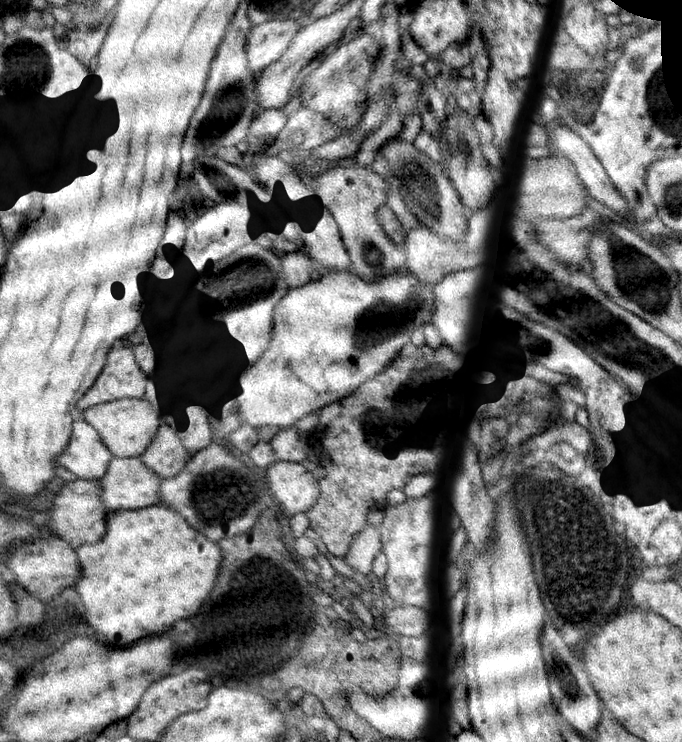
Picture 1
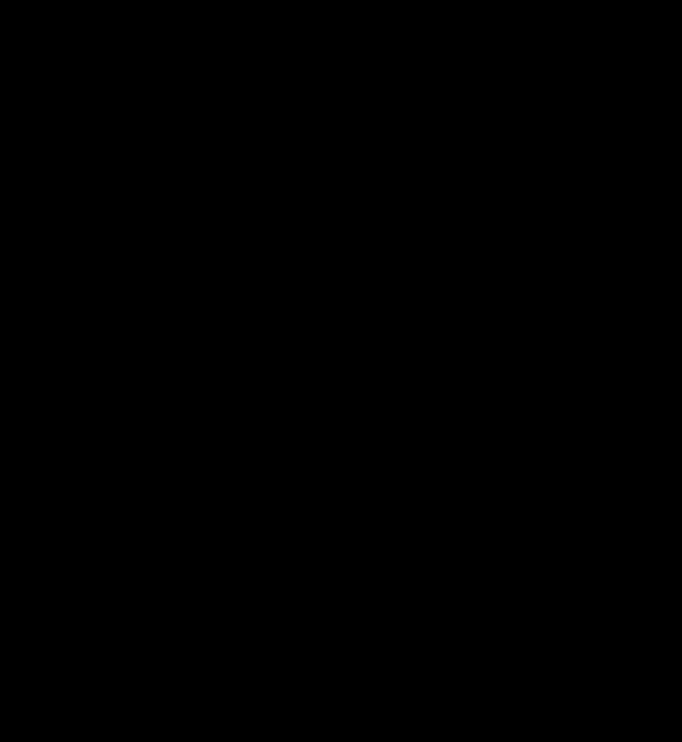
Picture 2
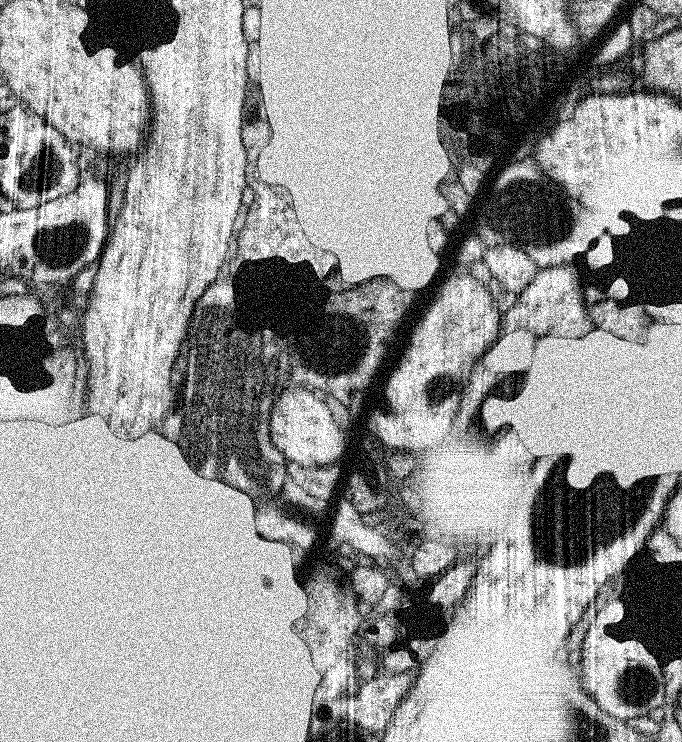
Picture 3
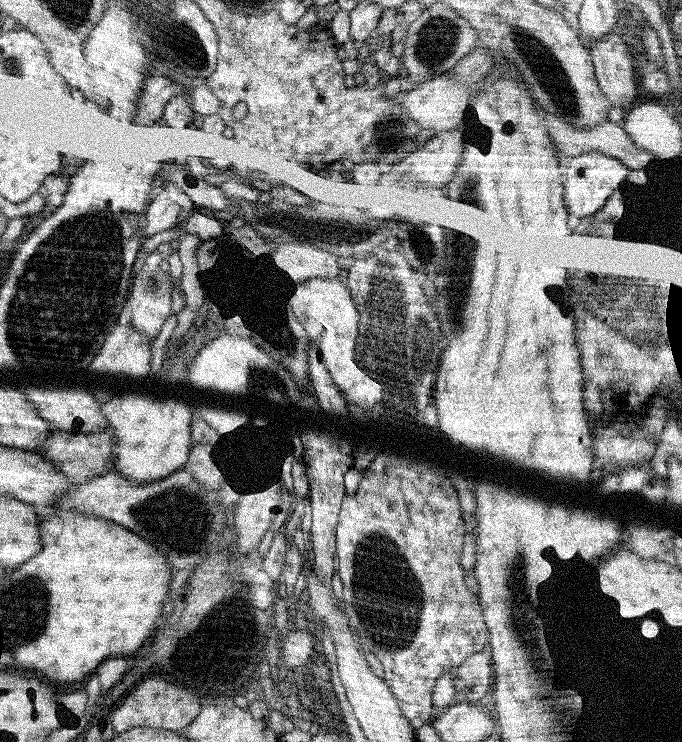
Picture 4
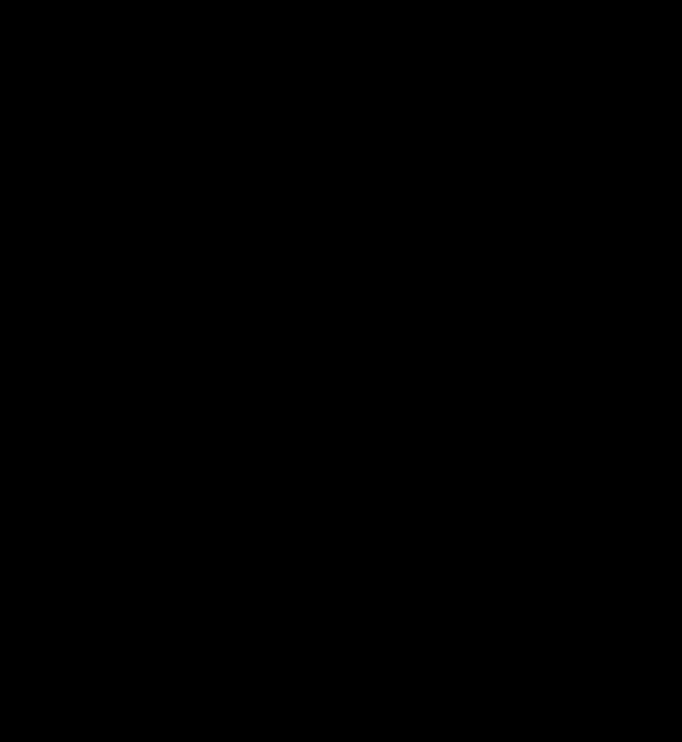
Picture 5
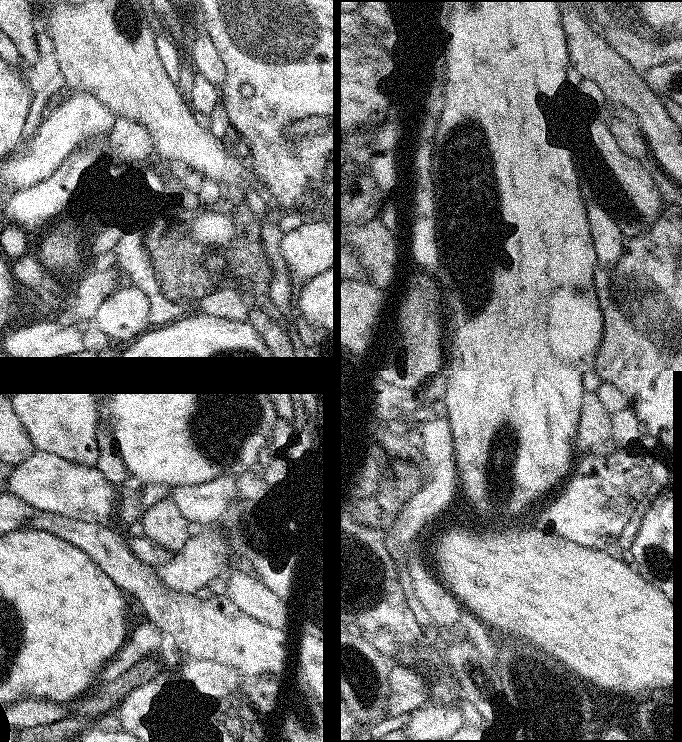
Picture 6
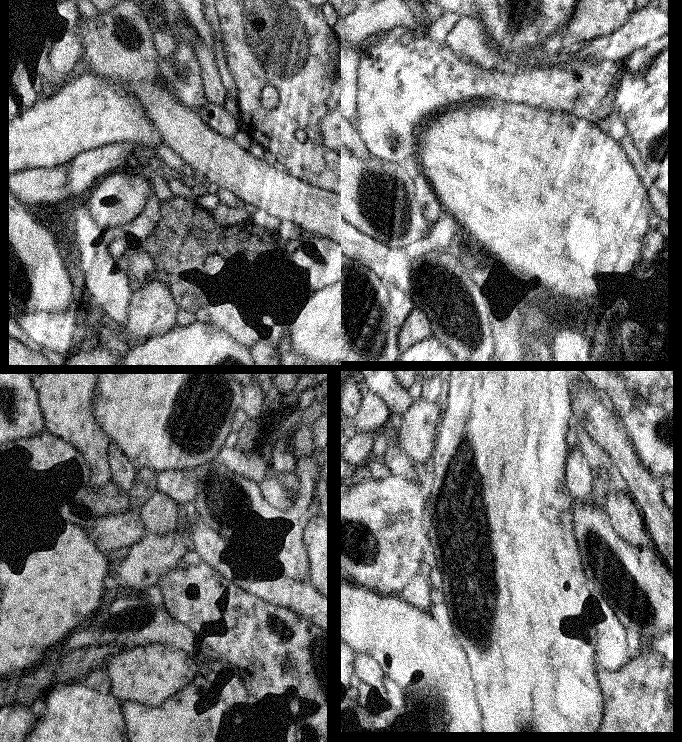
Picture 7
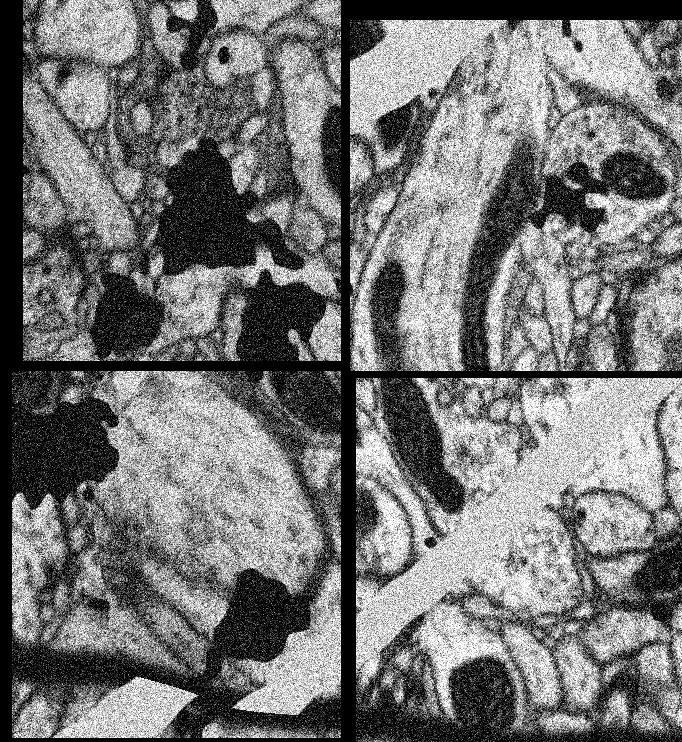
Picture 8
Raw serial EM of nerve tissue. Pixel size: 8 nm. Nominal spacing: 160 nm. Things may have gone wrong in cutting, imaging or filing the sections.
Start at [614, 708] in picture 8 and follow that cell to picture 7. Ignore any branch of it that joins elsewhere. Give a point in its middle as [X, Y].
[123, 470]

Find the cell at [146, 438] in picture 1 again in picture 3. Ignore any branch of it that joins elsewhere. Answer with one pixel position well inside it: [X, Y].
[626, 326]

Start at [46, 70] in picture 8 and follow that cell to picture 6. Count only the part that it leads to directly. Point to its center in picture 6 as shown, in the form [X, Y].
[315, 248]

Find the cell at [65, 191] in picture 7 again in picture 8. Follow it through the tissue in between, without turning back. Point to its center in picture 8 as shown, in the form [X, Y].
[308, 228]

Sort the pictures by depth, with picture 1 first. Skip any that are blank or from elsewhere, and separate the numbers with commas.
1, 3, 4, 6, 7, 8

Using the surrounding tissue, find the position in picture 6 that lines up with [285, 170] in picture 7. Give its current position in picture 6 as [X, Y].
[263, 155]

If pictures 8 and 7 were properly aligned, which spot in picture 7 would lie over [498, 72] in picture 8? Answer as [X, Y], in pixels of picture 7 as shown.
[536, 651]

